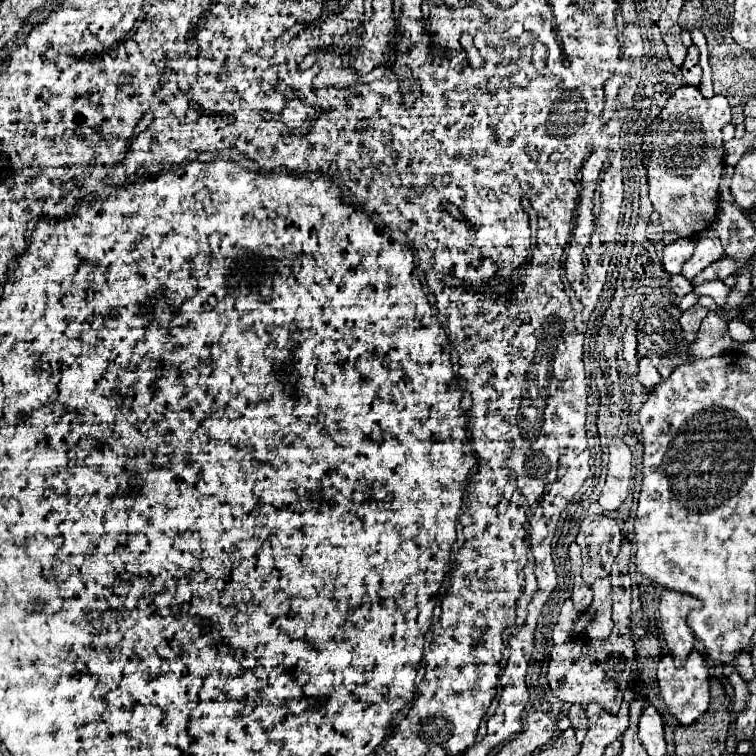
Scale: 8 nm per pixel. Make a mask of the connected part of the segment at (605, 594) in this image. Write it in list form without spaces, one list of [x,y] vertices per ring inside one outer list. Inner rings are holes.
[[[596,579],[592,591],[594,591],[594,601],[584,613],[580,613],[580,617],[574,623],[574,631],[578,635],[584,635],[586,639],[608,639],[614,627],[610,617],[610,607],[612,607],[610,581]]]

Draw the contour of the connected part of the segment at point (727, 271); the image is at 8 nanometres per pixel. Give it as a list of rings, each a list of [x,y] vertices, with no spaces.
[[[724,255],[724,257],[720,257],[716,263],[708,265],[700,275],[696,275],[696,281],[692,281],[692,285],[702,283],[702,281],[708,281],[708,279],[714,279],[714,277],[716,277],[716,279],[726,279],[726,277],[730,277],[734,271],[736,271],[736,259]]]

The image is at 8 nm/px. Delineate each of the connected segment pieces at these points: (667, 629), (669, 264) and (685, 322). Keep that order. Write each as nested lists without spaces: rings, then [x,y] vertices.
[[[664,589],[660,597],[660,621],[662,621],[662,633],[664,641],[670,647],[670,653],[674,657],[674,663],[682,667],[686,663],[686,657],[690,655],[694,647],[694,633],[686,625],[686,615],[692,609],[700,609],[700,599],[688,595]]]
[[[688,237],[668,243],[664,247],[664,269],[680,273],[684,261],[688,261],[692,257],[692,251],[694,251],[694,241]]]
[[[694,305],[694,307],[690,307],[688,311],[682,313],[680,325],[682,325],[684,339],[686,339],[688,343],[692,343],[692,341],[696,339],[696,333],[698,333],[700,323],[702,323],[702,319],[706,317],[706,313],[708,313],[708,309],[702,307],[702,305]]]

